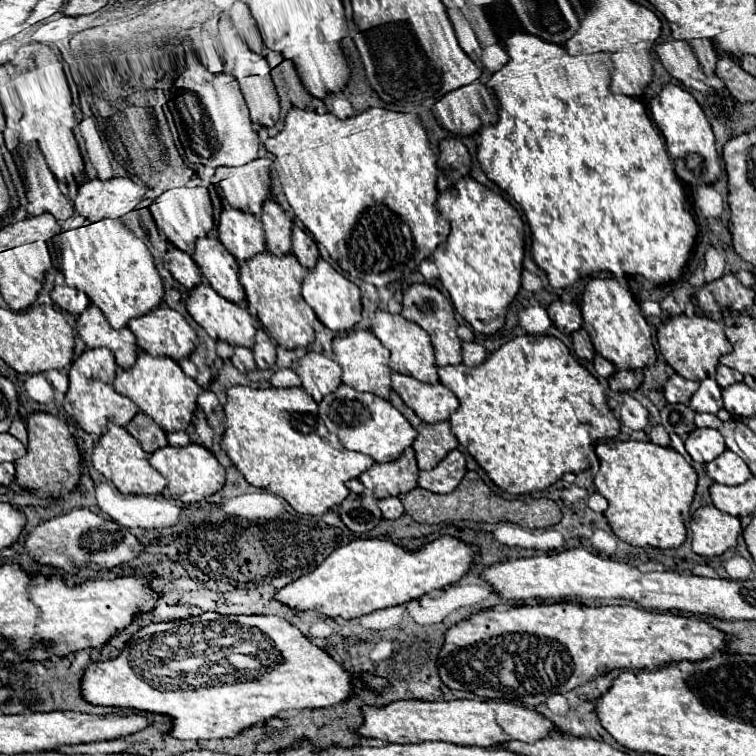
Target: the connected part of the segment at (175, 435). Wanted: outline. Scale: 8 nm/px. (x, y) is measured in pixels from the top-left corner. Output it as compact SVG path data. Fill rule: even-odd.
M173 431L173 433L167 433L167 439L169 439L169 445L173 447L185 447L189 445L189 435L185 431Z

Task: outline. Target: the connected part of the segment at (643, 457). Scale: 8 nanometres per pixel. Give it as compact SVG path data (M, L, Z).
M603 441L595 445L594 453L588 454L590 472L593 477L597 493L601 493L609 507L605 517L613 529L613 533L633 545L633 547L659 547L659 549L675 549L687 537L687 517L689 507L697 487L697 473L685 461L681 453L671 447L661 447L651 441Z

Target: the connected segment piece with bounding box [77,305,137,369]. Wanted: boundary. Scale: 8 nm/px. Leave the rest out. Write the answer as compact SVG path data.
M89 305L77 319L77 333L87 347L107 347L115 355L119 367L129 369L137 361L135 335L129 329L113 329L103 311Z

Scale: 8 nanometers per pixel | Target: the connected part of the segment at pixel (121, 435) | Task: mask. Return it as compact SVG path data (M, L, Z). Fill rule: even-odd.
M109 421L107 433L95 443L93 449L93 467L111 481L121 493L133 495L161 495L167 487L167 479L149 465L149 453L145 453L139 441L125 429Z

